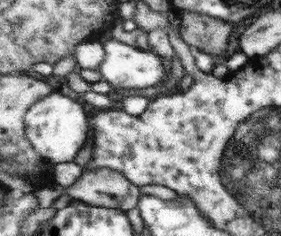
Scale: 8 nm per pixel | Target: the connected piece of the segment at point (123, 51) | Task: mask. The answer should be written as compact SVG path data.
M118 37L105 45L106 61L98 69L114 89L146 89L169 76L169 65L156 52L122 43Z

